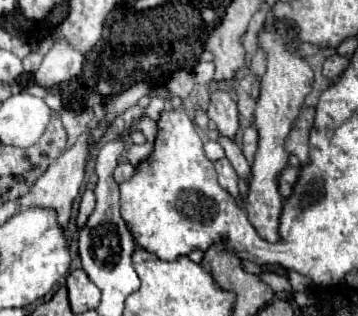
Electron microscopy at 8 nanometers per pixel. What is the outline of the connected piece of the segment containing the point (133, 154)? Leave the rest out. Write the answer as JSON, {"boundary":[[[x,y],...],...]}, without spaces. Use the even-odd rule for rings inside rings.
{"boundary":[[[144,143],[144,145],[132,145],[130,149],[128,149],[128,161],[132,163],[132,165],[138,165],[140,161],[144,161],[150,153],[152,153],[152,143]]]}

